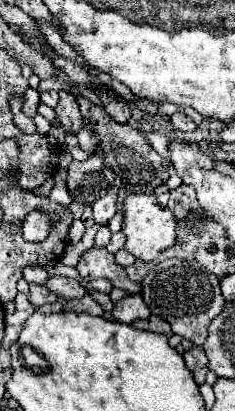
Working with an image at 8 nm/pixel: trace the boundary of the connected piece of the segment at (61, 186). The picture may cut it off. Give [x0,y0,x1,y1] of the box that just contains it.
[49,182,73,206]

